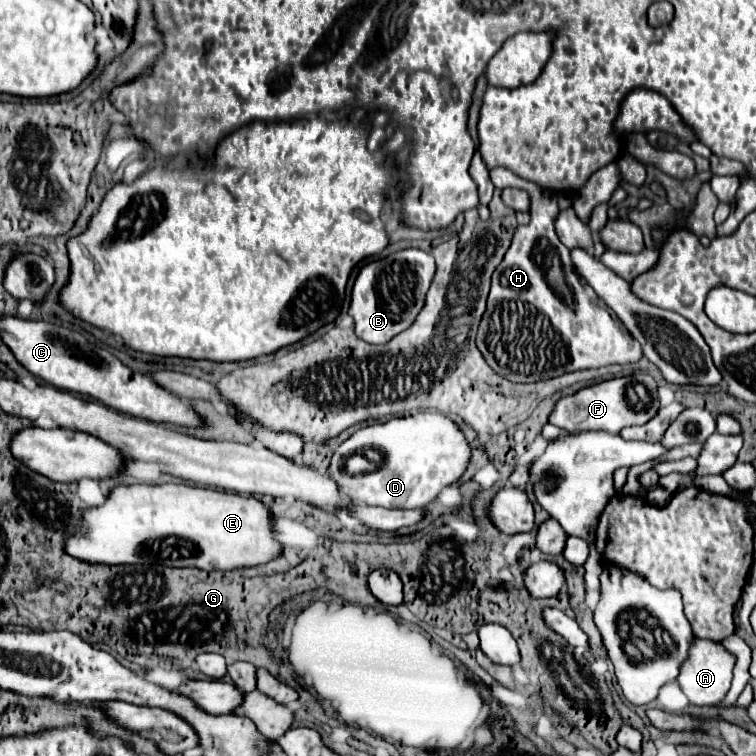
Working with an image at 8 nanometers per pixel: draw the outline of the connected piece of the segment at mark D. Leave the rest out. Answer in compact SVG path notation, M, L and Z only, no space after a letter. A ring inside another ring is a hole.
M418 412L408 418L392 418L384 424L372 424L356 430L332 454L328 464L330 478L338 484L340 492L356 504L414 510L430 504L444 486L456 482L470 460L470 444L460 428L440 412ZM374 448L382 454L384 462L376 472L350 476L346 472L346 458L352 454Z

